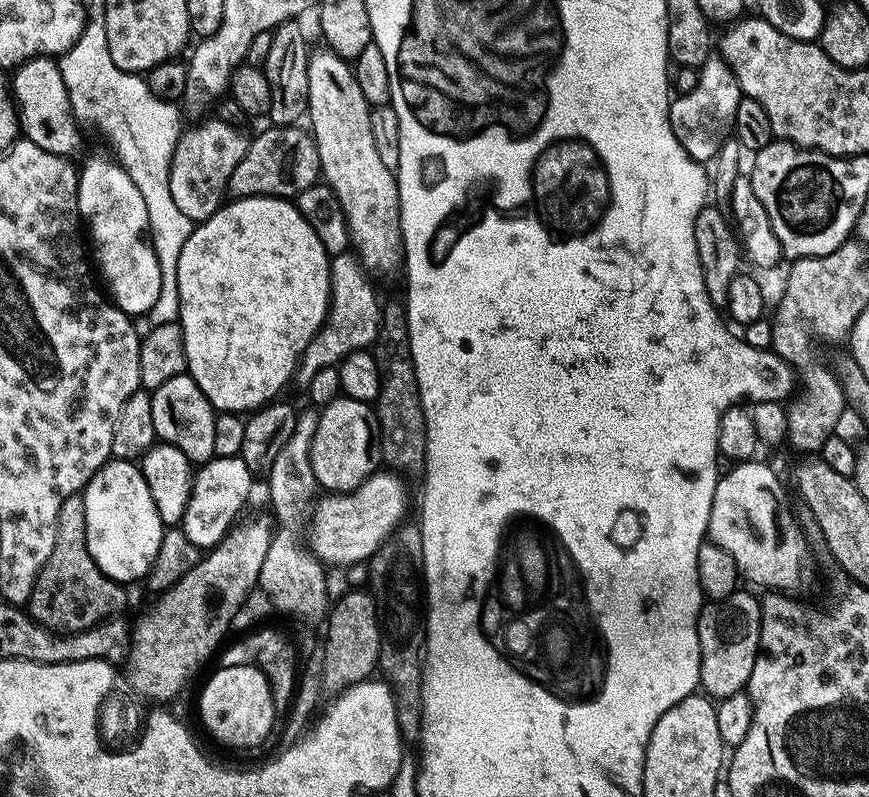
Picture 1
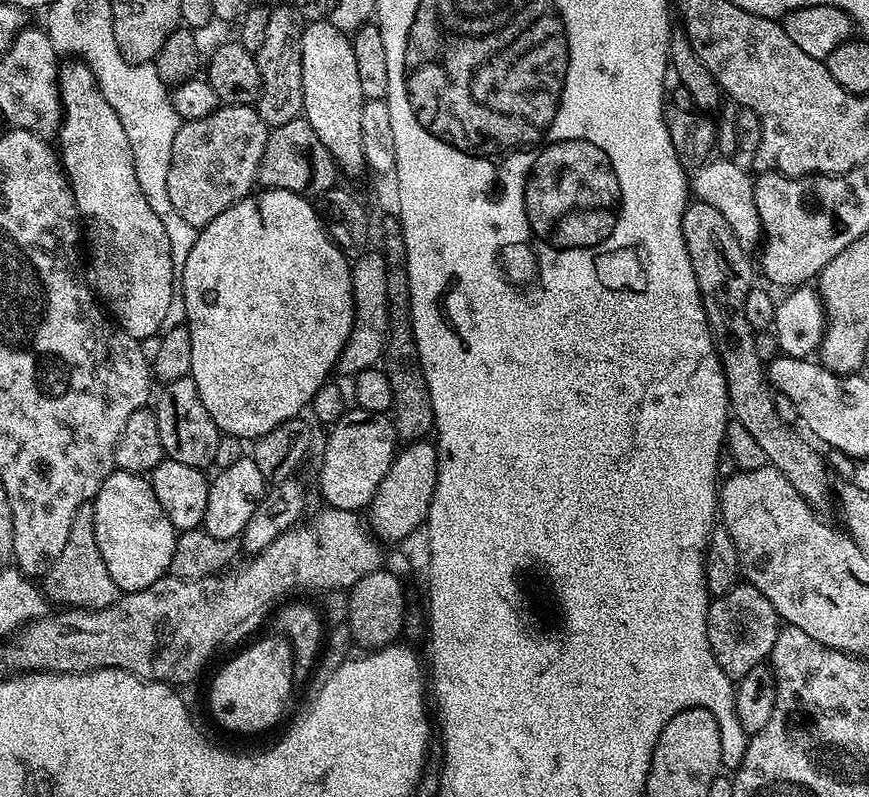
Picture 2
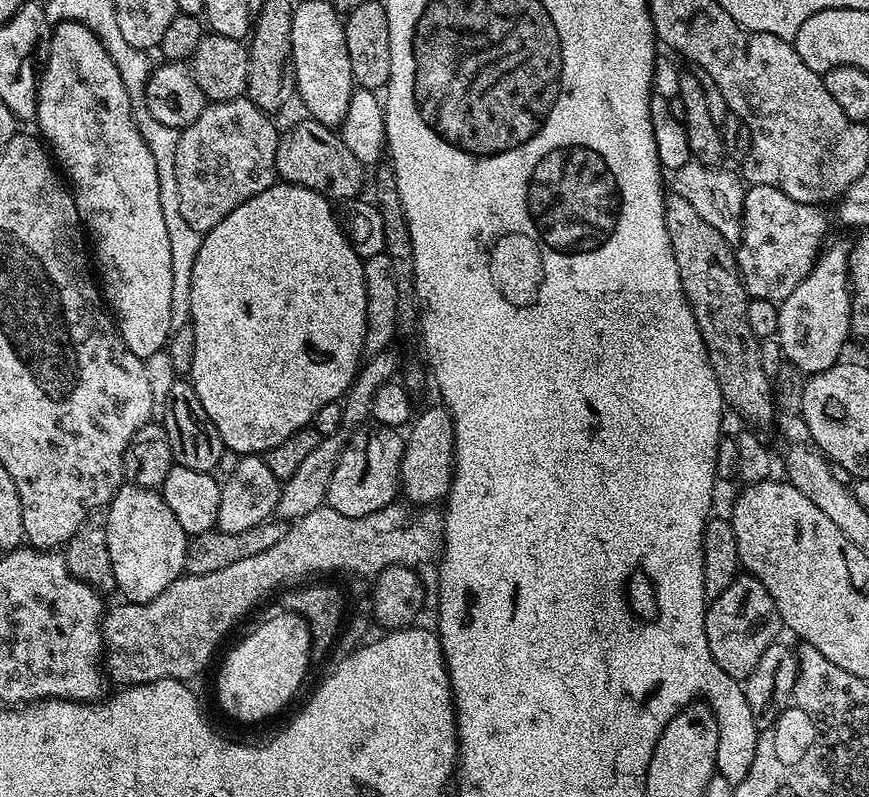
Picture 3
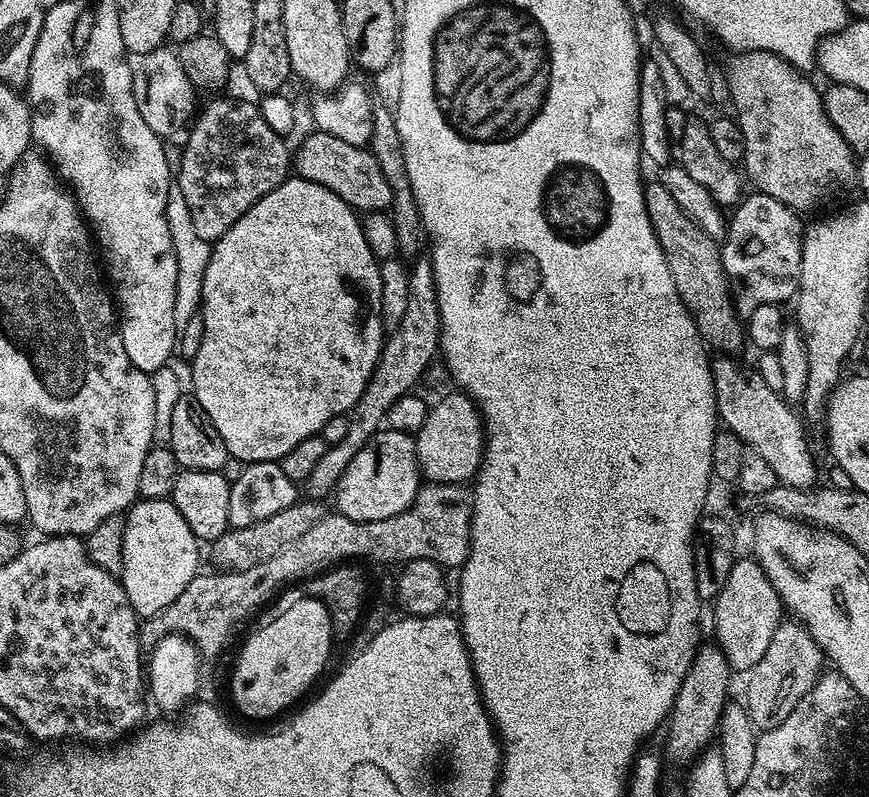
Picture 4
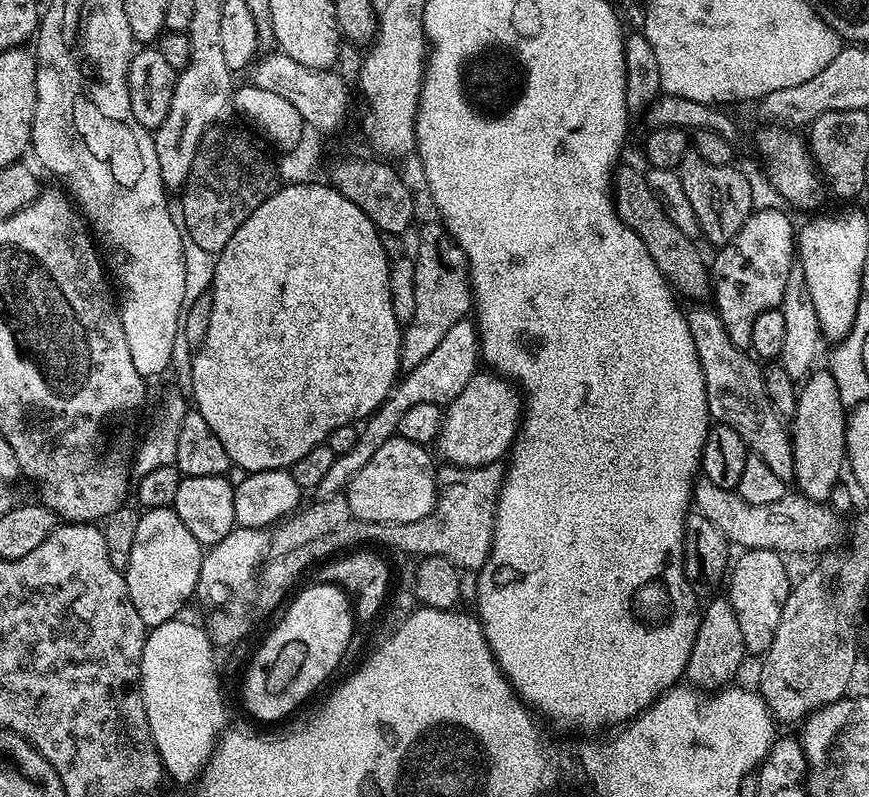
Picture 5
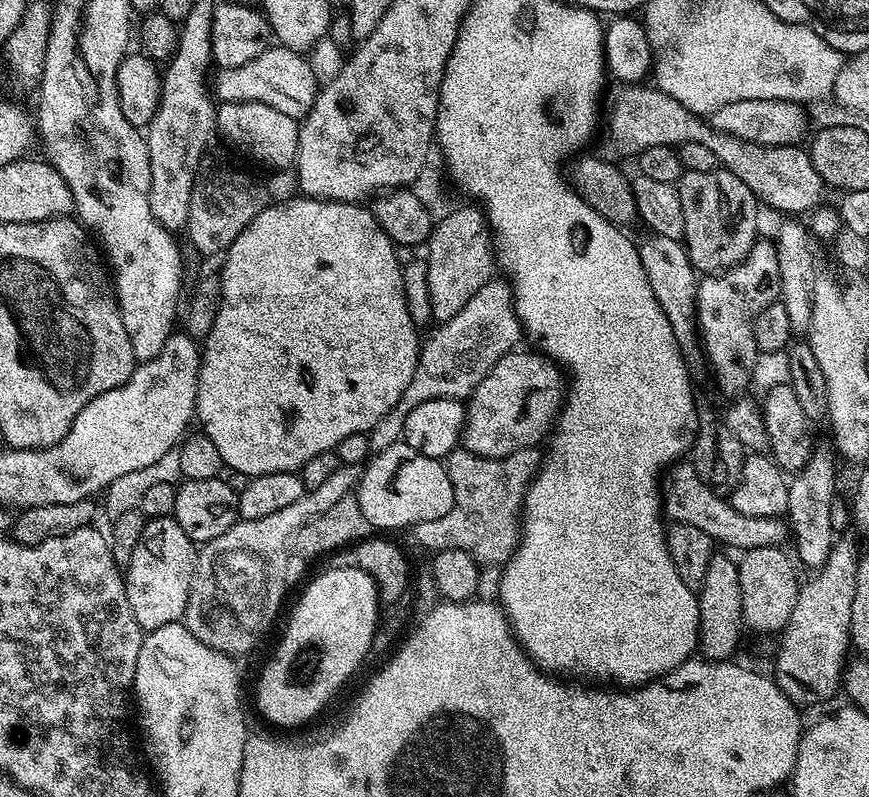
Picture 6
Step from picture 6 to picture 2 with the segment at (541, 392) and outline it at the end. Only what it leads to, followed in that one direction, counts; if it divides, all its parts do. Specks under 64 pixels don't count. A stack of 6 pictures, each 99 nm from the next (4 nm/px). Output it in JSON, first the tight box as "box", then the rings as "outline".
{"box":[370,439,436,542],"outline":[[[427,439],[407,445],[405,450],[397,451],[386,478],[372,499],[370,528],[381,541],[395,542],[405,540],[410,533],[417,531],[427,521],[430,502],[436,489],[436,445]]]}

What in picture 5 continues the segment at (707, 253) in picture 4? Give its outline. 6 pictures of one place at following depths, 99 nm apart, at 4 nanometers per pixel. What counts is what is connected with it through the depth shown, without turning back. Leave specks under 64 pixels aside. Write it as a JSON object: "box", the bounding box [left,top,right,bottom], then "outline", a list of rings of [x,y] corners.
{"box":[612,164,710,301],"outline":[[[623,164],[615,169],[612,178],[612,205],[616,207],[618,218],[622,218],[622,222],[638,234],[646,250],[650,250],[650,258],[654,258],[658,270],[673,289],[685,288],[696,299],[693,301],[703,301],[700,299],[710,292],[710,268],[706,260],[704,264],[699,250],[692,245],[695,244],[693,237],[682,234],[682,230],[666,218],[654,190],[650,190],[647,175]]]}

